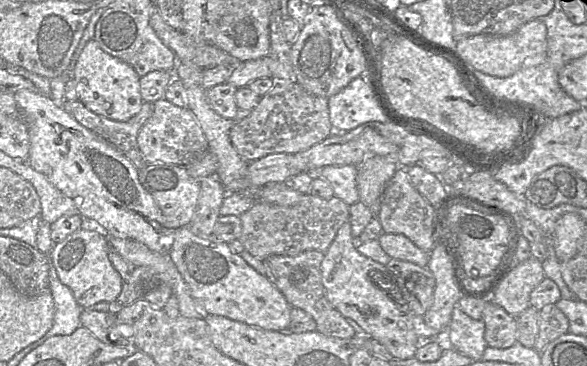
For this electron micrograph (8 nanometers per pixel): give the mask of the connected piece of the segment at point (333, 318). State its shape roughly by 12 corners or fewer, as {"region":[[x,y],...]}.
{"region":[[324,253],[262,260],[265,276],[316,331],[349,339],[356,331],[327,299]]}

